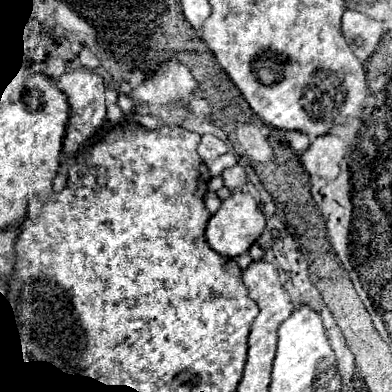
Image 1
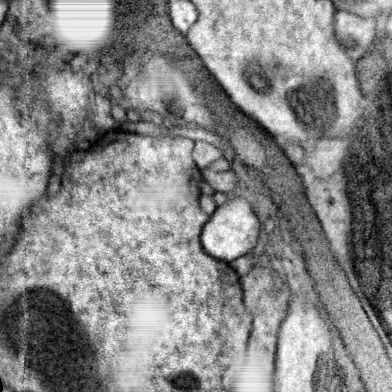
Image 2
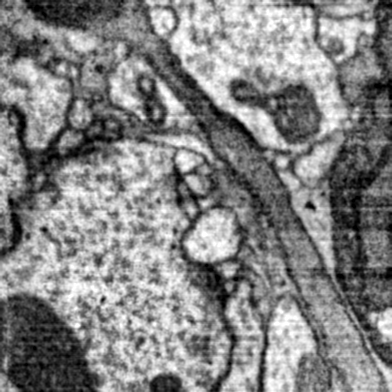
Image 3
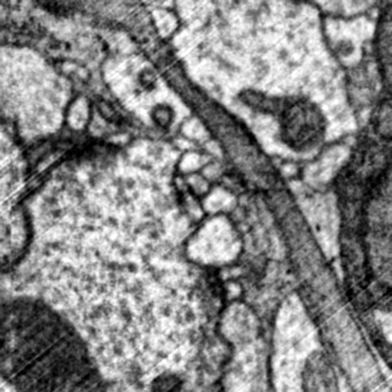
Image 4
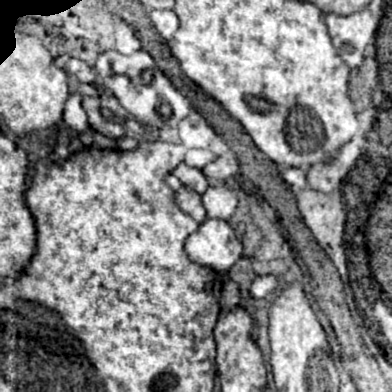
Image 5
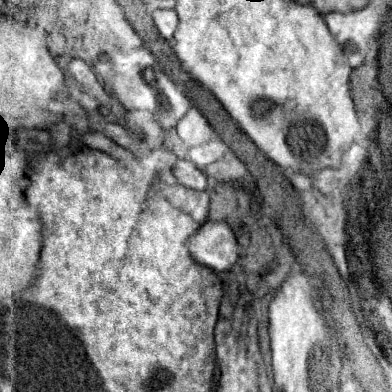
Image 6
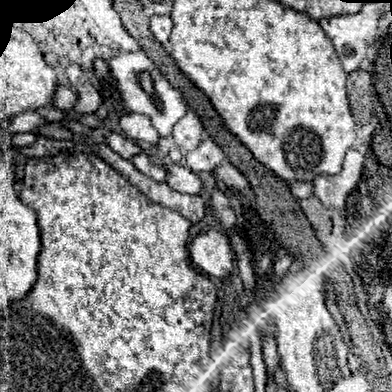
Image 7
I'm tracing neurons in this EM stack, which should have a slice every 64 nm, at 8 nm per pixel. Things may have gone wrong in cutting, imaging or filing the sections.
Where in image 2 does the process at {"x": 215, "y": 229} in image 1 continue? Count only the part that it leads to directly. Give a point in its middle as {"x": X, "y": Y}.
{"x": 233, "y": 231}

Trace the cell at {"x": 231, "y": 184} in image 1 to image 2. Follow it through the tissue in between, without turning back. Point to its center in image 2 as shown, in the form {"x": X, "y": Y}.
{"x": 223, "y": 182}

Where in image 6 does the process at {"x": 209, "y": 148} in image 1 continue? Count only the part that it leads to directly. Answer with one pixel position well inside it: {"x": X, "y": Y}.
{"x": 206, "y": 154}

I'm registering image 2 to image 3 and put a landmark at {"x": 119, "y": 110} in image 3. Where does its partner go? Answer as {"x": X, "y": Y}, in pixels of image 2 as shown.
{"x": 138, "y": 103}

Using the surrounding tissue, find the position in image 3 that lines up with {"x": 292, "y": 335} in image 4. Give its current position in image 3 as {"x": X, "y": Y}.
{"x": 288, "y": 333}

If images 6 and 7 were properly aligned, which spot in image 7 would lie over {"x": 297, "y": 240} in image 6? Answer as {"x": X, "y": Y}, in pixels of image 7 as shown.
{"x": 292, "y": 245}

